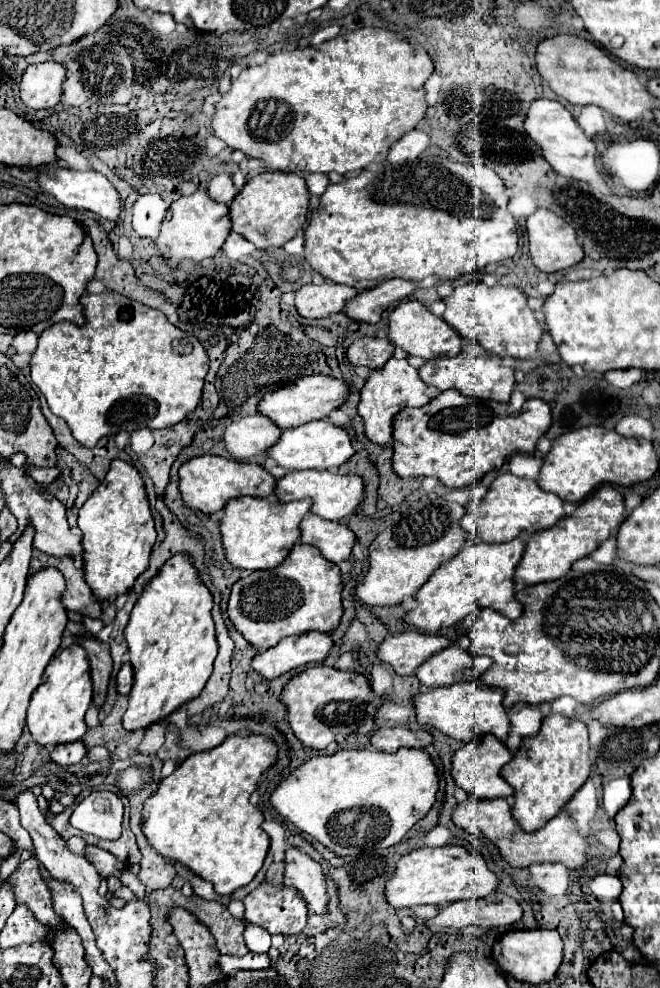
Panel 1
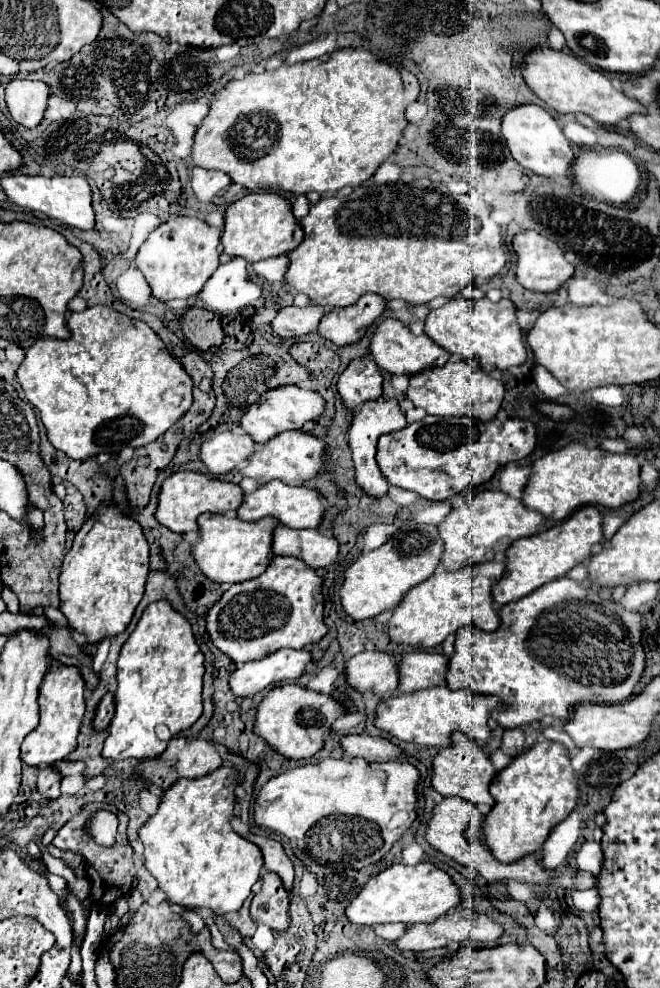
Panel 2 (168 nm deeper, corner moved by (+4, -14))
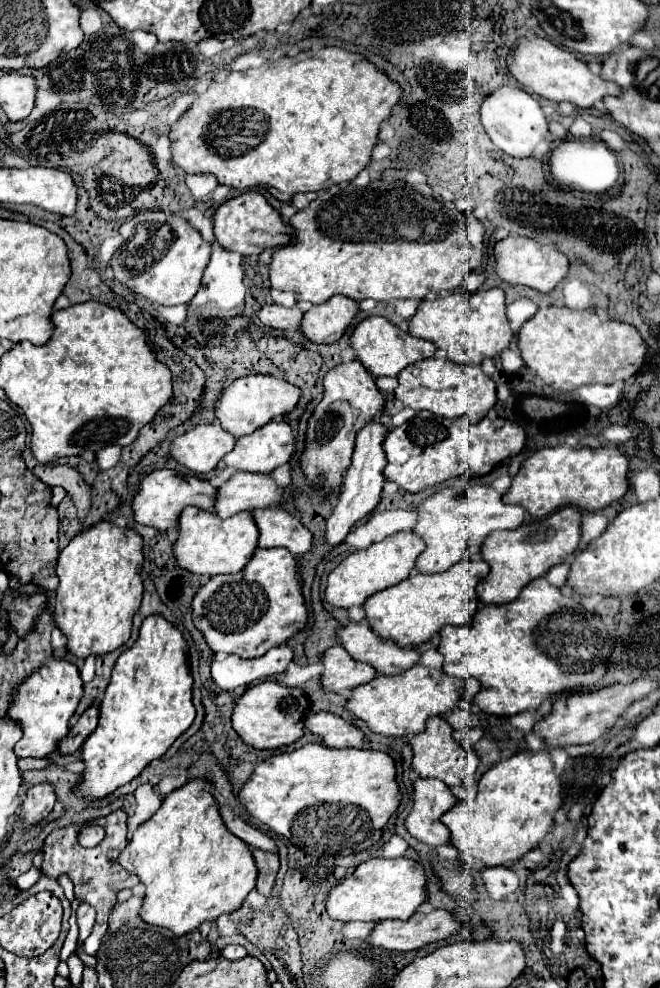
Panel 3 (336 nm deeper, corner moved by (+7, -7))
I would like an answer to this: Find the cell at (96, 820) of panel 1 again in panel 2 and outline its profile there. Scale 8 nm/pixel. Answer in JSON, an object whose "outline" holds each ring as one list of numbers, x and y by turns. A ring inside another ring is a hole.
{"outline":[[99,810,87,826,87,832,101,846,113,846,117,834,117,816,105,810]]}

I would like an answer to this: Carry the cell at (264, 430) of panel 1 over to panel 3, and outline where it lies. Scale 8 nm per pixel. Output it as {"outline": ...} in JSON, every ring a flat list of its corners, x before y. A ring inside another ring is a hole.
{"outline":[[196,425,184,435,176,437,170,445,172,457,190,471,204,475,218,467,220,459,228,455,236,445,236,437,224,431,220,425]]}

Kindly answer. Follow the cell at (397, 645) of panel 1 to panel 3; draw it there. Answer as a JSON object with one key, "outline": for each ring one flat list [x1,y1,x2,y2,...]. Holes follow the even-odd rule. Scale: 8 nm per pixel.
{"outline":[[342,645,326,649,322,665,324,665,322,689,328,693,352,691,364,683,370,683,376,677,374,667,350,659,350,655]]}

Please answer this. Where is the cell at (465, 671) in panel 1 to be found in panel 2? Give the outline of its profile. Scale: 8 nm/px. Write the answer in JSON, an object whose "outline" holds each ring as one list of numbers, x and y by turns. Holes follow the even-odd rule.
{"outline":[[435,652,399,654,399,692,415,692,429,686,443,686,449,658]]}

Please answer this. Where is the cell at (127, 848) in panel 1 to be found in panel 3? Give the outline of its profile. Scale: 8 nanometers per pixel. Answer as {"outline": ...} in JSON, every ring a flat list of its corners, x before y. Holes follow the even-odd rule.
{"outline":[[122,809,100,817,98,819,100,827,104,827,106,837,102,839,102,843,98,843,92,849,84,849,76,843,76,835,78,835,78,825,66,825,66,827,58,827,54,829,44,843,44,863,42,863,42,871,50,877,58,877,62,873,66,873,72,883,74,883,74,893,80,901,90,903,96,909,96,923,94,929,90,933,90,937,84,941,84,951,88,955,96,955,106,931,108,931,108,917,116,905,116,893,120,889,132,889,140,883,138,875,126,871,120,863,118,863,118,855,126,849,128,845,128,837,126,837,126,813]]}

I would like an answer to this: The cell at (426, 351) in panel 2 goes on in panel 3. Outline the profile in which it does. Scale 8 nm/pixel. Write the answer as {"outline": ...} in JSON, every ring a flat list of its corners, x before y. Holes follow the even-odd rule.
{"outline":[[372,315,372,317,360,321,356,325,350,341,352,341,352,347,356,349,358,361,362,361,362,365,366,365,374,377,382,377,382,375,396,377,404,367,430,359,436,353,436,345,432,341,418,339,418,337,398,329,382,315]]}

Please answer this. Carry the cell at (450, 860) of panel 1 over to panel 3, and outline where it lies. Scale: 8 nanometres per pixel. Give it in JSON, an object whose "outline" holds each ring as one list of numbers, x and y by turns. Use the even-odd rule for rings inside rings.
{"outline":[[368,859,356,867,352,877,342,879,326,901,328,915,338,921,382,921,410,919,414,911,428,899,424,867,414,859]]}

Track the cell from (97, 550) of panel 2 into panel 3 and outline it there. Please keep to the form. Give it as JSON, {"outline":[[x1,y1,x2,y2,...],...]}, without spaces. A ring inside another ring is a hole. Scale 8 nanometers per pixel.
{"outline":[[100,521,78,533,58,555,60,579,54,601,56,627,68,637,68,651,80,659,104,655,130,639,132,615,142,601,142,553,144,541,130,527]]}

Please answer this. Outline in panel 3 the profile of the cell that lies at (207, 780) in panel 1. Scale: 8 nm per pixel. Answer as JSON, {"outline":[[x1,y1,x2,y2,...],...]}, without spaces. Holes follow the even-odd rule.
{"outline":[[190,779,186,785,164,797,162,807,134,831,132,841,120,855,122,867,136,873,146,885,146,897,140,911,142,919,150,925,166,927,174,935,190,933,198,929,202,921,214,921,222,913,236,911,246,895,254,889,258,877,252,849,228,831,220,817,218,801,206,789,206,785,206,779]]}

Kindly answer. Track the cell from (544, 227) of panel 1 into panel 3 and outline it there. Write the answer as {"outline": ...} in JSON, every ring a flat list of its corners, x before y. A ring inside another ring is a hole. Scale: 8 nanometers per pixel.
{"outline":[[514,235,498,241,494,247,494,255,496,255,496,273,500,275,500,279,512,285,526,285,542,293,552,291,566,277,570,263,568,257,560,253,554,245,544,245,536,239,522,235]]}

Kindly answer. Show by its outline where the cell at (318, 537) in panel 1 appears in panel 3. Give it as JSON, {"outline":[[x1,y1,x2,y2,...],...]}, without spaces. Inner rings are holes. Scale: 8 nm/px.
{"outline":[[284,509,252,511,260,529,258,547,286,547,292,555,304,555,312,549,312,533]]}

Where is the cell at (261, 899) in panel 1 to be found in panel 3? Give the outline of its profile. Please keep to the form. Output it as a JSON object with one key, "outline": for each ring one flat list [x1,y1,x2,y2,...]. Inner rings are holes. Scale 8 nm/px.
{"outline":[[254,851,256,857,256,867,258,867,258,883,256,889,258,893,262,893,266,899,270,899,270,893,274,889,274,881,276,881,276,873,280,869,280,861,278,855,270,855,266,851]]}

